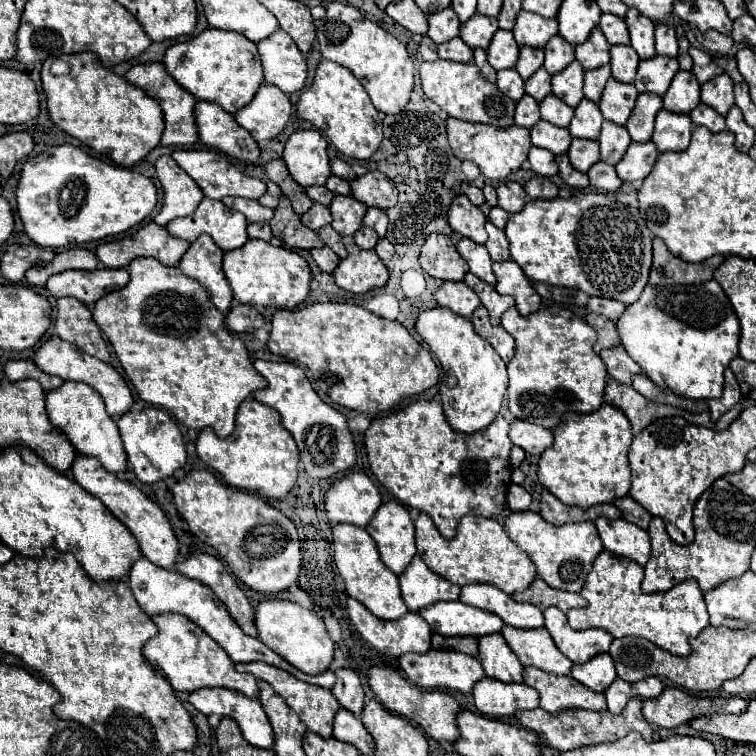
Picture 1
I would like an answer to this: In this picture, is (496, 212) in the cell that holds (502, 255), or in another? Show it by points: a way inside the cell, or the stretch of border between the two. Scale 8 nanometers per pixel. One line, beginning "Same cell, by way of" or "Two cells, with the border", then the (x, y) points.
Two cells, with the border (488, 222), (493, 223), (493, 225), (495, 225), (497, 229), (504, 230)

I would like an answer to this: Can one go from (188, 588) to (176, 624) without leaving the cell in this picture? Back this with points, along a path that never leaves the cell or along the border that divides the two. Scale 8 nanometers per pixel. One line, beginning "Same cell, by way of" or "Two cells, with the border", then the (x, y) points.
Two cells, with the border (153, 618), (155, 615), (163, 613), (176, 613), (188, 617), (193, 623), (196, 623), (203, 629), (208, 636), (211, 636), (219, 643), (236, 664)

